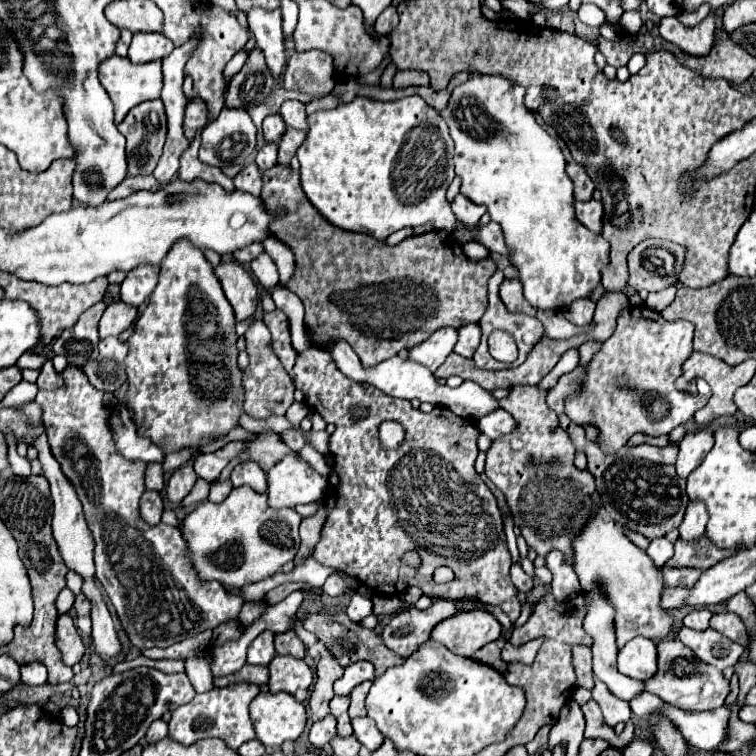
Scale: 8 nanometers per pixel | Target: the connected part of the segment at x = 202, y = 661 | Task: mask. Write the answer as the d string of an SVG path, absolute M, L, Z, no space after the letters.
M197 654L187 658L187 676L197 692L207 692L213 688L213 674L205 654Z

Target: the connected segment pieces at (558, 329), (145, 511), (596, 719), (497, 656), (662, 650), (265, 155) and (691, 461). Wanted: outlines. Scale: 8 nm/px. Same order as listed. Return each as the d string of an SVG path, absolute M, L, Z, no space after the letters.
M537 310L537 318L545 326L545 334L549 338L571 338L579 332L589 332L593 328L593 324L579 328L579 326L571 324L565 316L557 314L555 310Z
M147 490L141 498L141 516L147 524L159 524L161 522L161 514L163 514L163 500L159 496L159 492Z
M589 700L587 704L583 704L581 710L585 716L585 738L603 738L609 742L615 736L613 728L603 722L601 710L595 700Z
M491 642L491 644L483 646L479 652L475 652L475 654L473 654L473 658L475 658L475 660L479 660L481 664L491 666L491 668L493 668L493 670L497 670L499 674L503 674L503 672L505 672L505 668L507 668L507 664L501 660L501 650L499 650L497 642Z
M661 640L657 644L659 650L659 670L657 674L645 682L645 690L651 694L657 694L661 700L685 708L685 710L697 710L697 712L707 712L721 708L727 694L731 692L729 680L725 680L723 672L719 668L711 668L709 664L703 664L695 658L691 648L687 648L683 642L675 640Z
M265 144L263 148L259 148L257 154L255 154L255 164L261 170L275 166L277 164L277 144Z
M709 428L687 432L685 438L679 442L679 456L677 456L677 476L687 478L701 462L703 456L711 450L713 444L713 432Z

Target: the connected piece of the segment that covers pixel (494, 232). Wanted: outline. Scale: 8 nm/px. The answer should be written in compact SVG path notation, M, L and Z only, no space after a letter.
M489 222L487 226L477 226L477 238L479 242L489 248L491 252L499 252L503 256L509 256L509 248L505 244L505 238L503 238L503 230L499 228L499 224L495 222Z

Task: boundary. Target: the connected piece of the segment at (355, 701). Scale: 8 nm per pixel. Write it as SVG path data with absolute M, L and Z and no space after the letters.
M363 682L363 684L359 684L359 686L349 694L349 698L351 698L349 716L351 716L351 718L365 716L365 696L367 696L369 688L371 688L371 682Z

